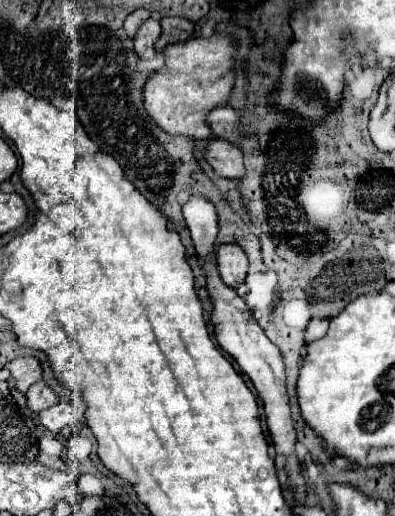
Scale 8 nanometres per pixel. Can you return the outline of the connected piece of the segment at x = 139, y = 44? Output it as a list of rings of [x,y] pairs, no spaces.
[[[148,19],[140,25],[136,39],[134,39],[134,53],[138,59],[146,59],[148,55],[154,55],[154,41],[160,35],[160,23],[158,19]]]

